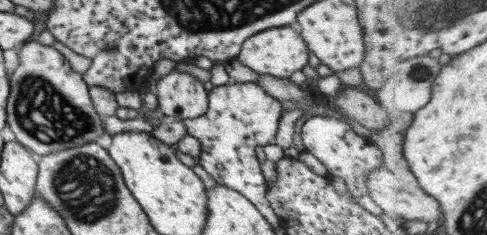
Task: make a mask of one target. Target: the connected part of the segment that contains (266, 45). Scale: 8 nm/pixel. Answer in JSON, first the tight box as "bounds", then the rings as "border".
{"bounds":[236,26,308,79],"border":[[[290,26],[267,28],[246,38],[241,44],[240,52],[236,55],[236,59],[257,74],[268,74],[276,78],[288,79],[292,73],[301,71],[306,66],[308,48],[302,42],[302,38]]]}

